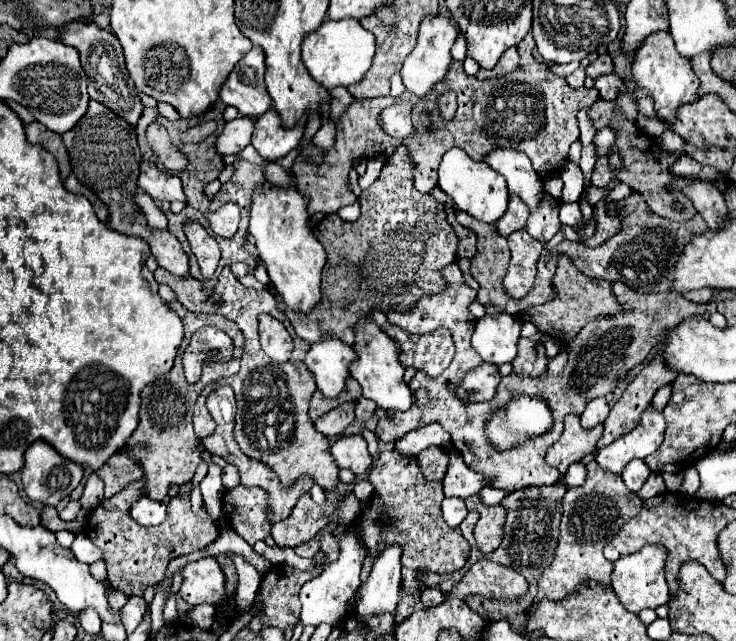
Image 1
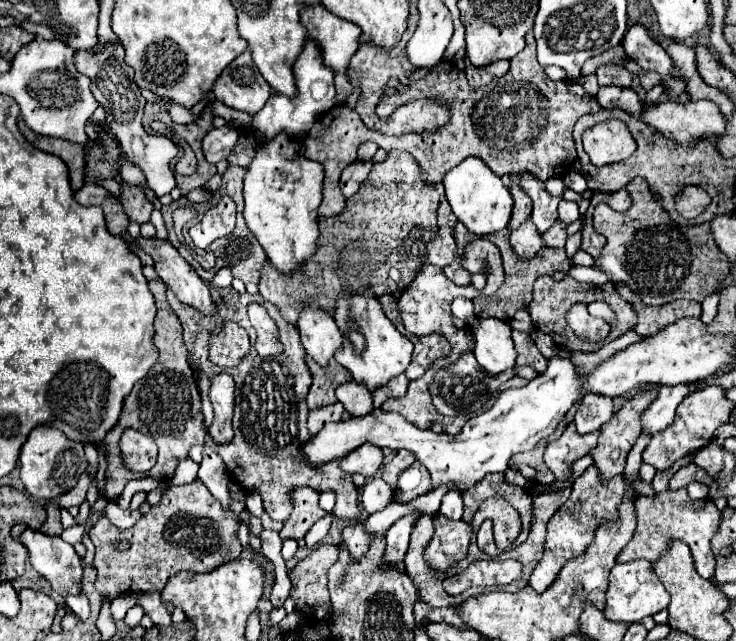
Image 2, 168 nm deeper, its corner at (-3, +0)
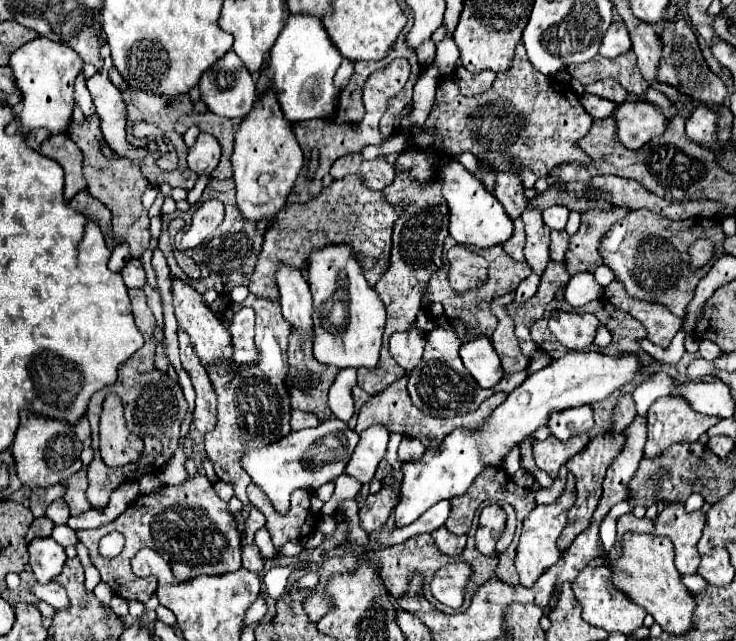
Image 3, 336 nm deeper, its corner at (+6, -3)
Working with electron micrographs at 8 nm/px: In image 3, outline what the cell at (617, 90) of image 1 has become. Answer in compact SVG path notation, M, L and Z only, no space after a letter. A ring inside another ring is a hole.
M583 93L583 95L581 95L581 103L583 103L585 111L587 111L593 119L605 119L605 117L611 117L613 109L617 107L615 103L609 103L607 99L601 99L601 97L589 95L589 93Z

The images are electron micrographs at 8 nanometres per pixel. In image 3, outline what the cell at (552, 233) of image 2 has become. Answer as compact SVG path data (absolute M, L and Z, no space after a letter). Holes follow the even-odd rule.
M551 231L551 259L561 263L565 259L565 251L569 245L567 231Z

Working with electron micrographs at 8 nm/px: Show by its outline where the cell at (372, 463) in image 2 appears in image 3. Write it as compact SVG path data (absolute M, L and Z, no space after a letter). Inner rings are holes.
M375 425L375 427L365 429L359 437L361 439L357 443L357 449L355 449L345 473L359 479L361 483L369 483L375 475L379 461L385 457L389 431L383 425Z

